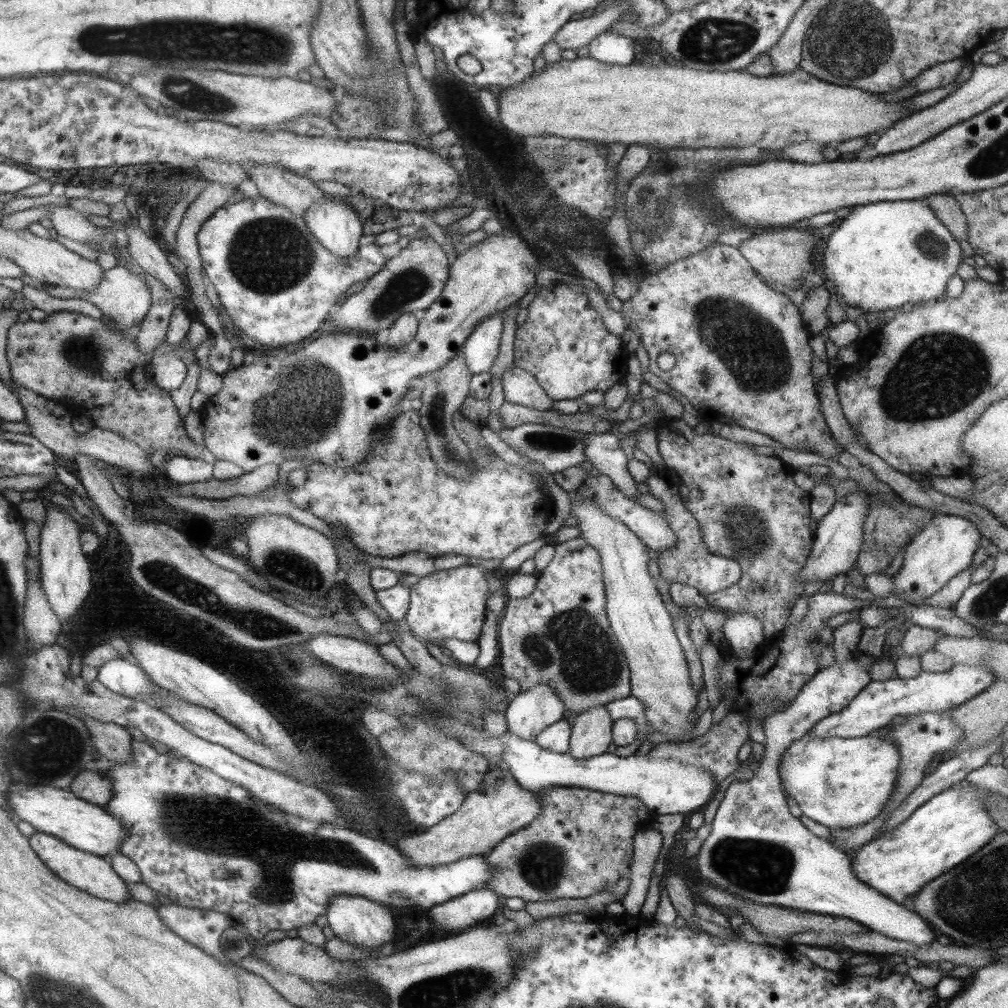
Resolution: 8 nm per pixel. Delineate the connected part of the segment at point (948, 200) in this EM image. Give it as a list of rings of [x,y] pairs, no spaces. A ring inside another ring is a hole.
[[[950,193],[930,194],[922,201],[930,205],[936,217],[950,230],[957,241],[968,240],[968,221],[954,195]]]

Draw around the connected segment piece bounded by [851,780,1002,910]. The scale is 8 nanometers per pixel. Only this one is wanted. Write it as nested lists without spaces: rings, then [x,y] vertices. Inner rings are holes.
[[[964,780],[962,785],[949,787],[932,796],[900,826],[856,849],[856,857],[851,858],[856,877],[896,903],[913,910],[912,897],[928,882],[964,864],[1002,832],[986,811],[984,800],[988,792],[987,788]]]

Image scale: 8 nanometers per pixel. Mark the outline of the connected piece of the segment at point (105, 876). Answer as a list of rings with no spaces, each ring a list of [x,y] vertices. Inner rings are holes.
[[[36,831],[30,838],[30,845],[44,865],[52,870],[61,880],[68,882],[72,887],[88,892],[96,898],[124,904],[131,900],[127,883],[116,874],[110,862],[104,857],[98,857],[76,848],[71,848],[64,840],[45,832]]]

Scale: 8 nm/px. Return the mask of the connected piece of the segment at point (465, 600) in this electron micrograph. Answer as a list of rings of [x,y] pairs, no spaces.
[[[462,565],[448,570],[419,577],[420,581],[410,588],[410,608],[405,620],[416,638],[422,642],[431,642],[438,646],[440,639],[457,638],[464,642],[474,642],[480,638],[482,624],[486,618],[486,599],[488,596],[488,578],[482,567]]]

